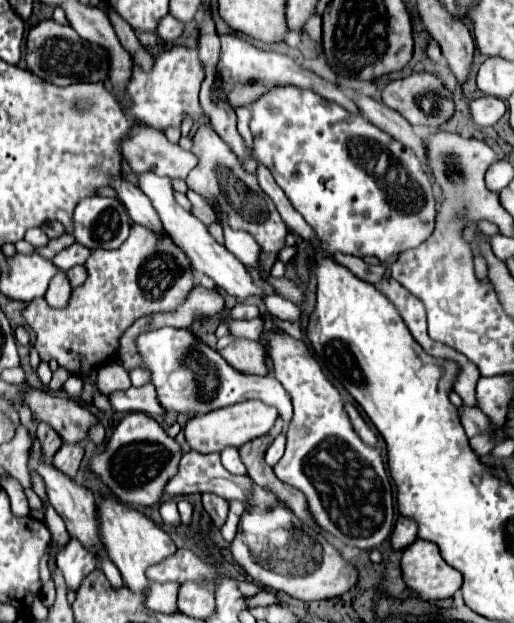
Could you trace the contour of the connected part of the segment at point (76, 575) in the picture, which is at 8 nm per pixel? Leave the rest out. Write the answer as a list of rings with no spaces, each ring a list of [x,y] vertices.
[[[73,540],[59,552],[57,566],[63,572],[67,586],[77,592],[81,582],[97,568],[97,560],[95,556],[91,556],[91,552],[87,552],[81,544],[75,544]]]

